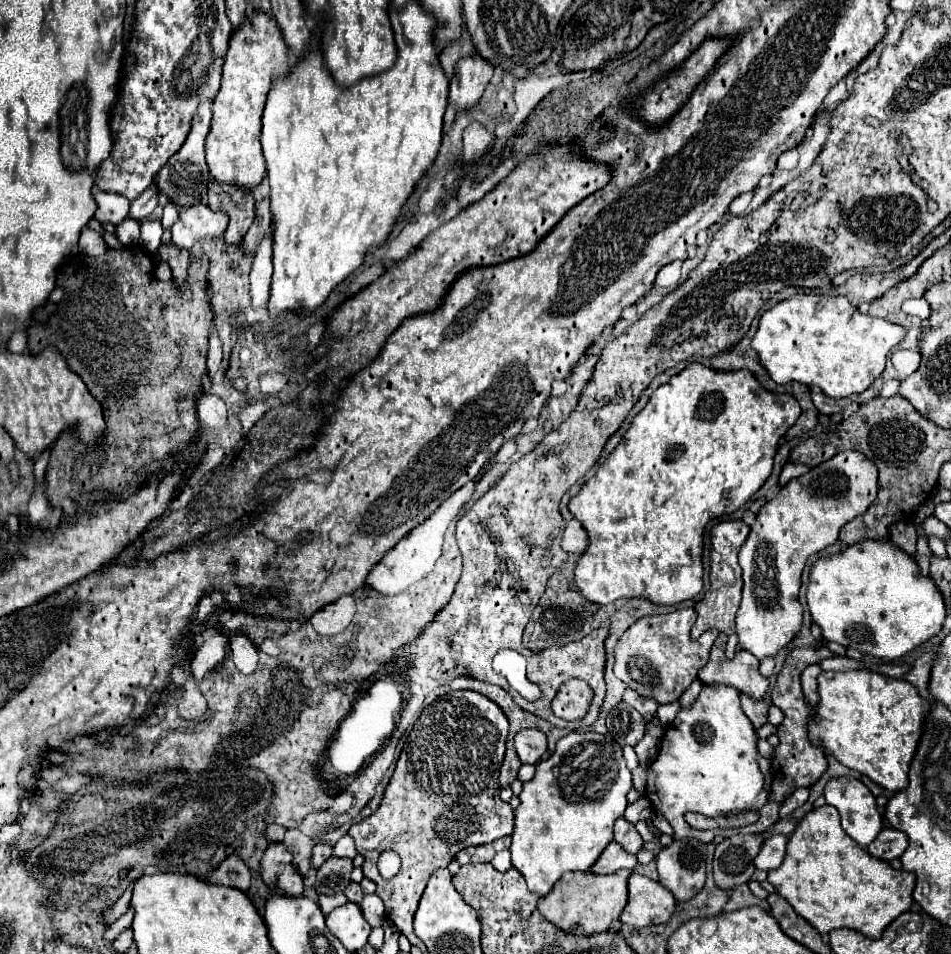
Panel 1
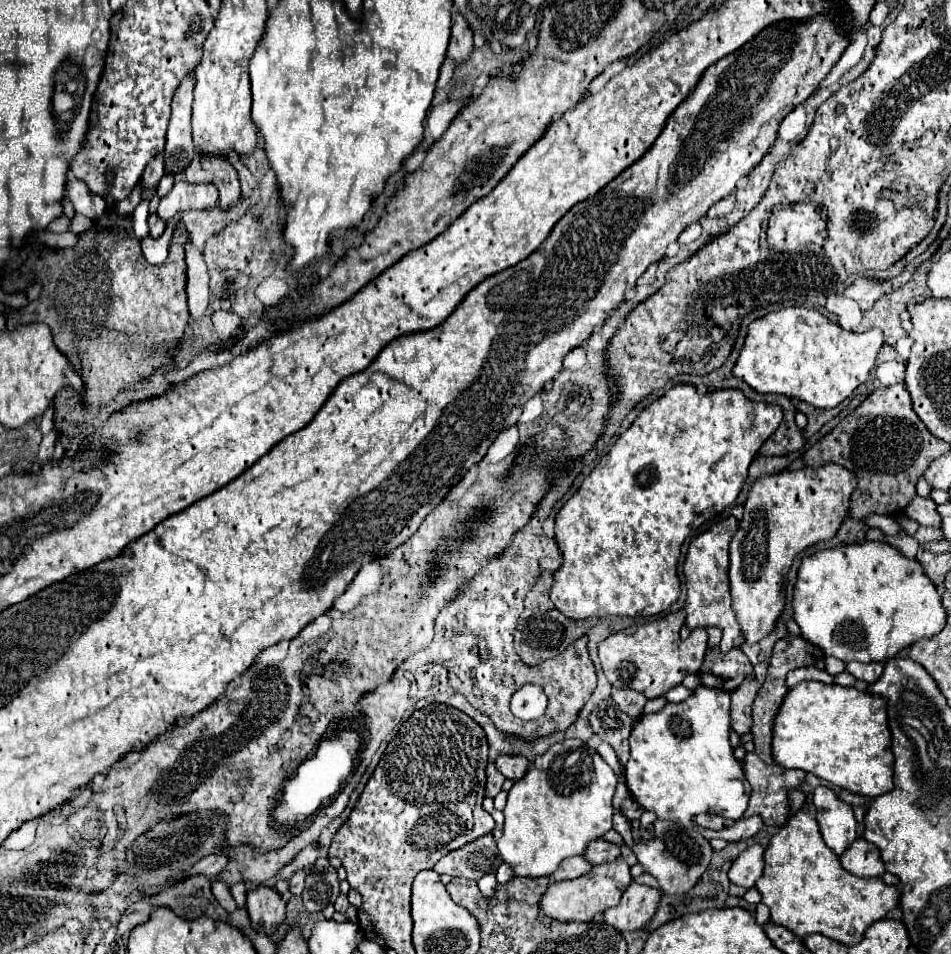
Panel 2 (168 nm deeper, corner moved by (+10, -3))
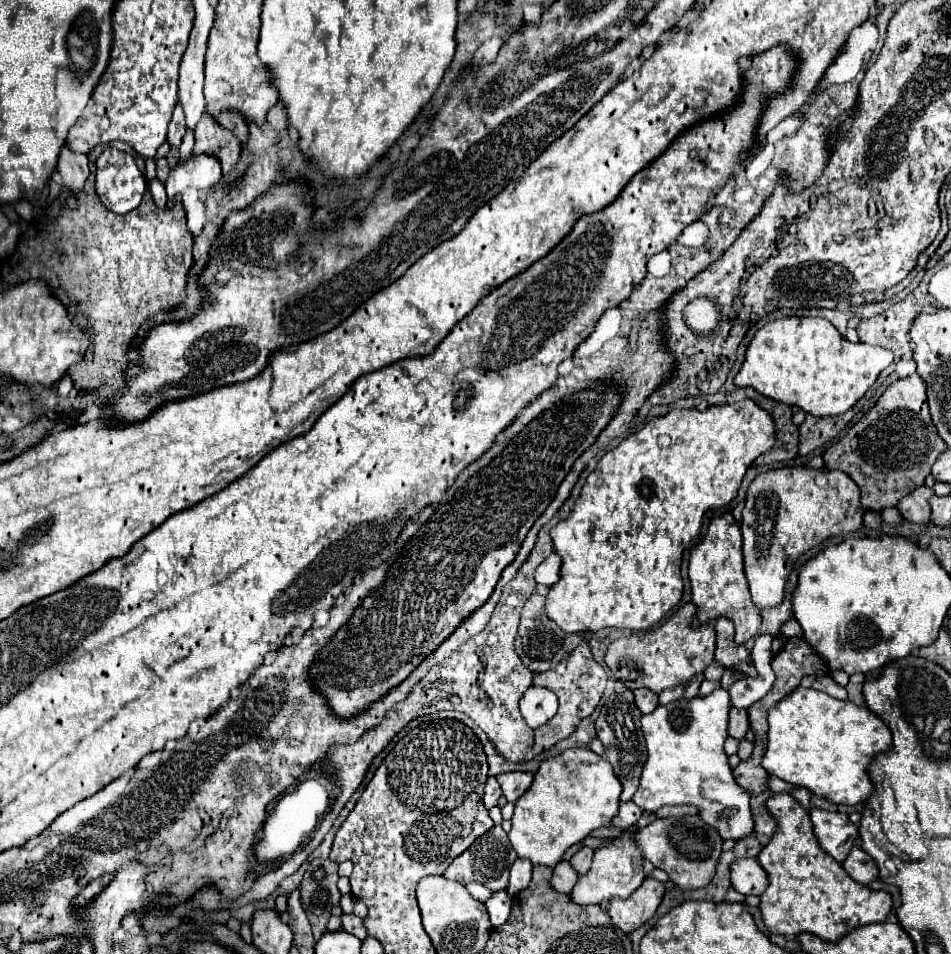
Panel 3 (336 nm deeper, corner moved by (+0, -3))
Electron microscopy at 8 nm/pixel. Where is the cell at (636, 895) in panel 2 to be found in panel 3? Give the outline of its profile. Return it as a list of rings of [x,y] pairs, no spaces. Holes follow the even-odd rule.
[[[647,878],[627,900],[613,898],[609,902],[609,916],[623,932],[633,932],[655,916],[665,894],[663,882]]]

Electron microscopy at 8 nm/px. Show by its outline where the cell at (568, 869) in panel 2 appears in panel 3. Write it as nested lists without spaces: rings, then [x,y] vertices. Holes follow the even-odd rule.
[[[561,860],[559,862],[559,866],[555,866],[555,870],[553,870],[553,878],[551,878],[551,886],[555,888],[555,890],[559,890],[559,892],[571,892],[571,888],[575,886],[575,882],[577,882],[577,878],[579,878],[579,874],[575,872],[575,868],[571,866],[571,862],[567,862],[567,860]]]

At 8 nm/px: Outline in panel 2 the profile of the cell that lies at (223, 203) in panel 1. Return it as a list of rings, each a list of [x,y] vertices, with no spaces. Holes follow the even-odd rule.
[[[197,154],[189,162],[189,166],[183,170],[183,174],[189,182],[213,182],[219,188],[219,206],[221,208],[231,206],[241,196],[237,170],[223,156]]]

